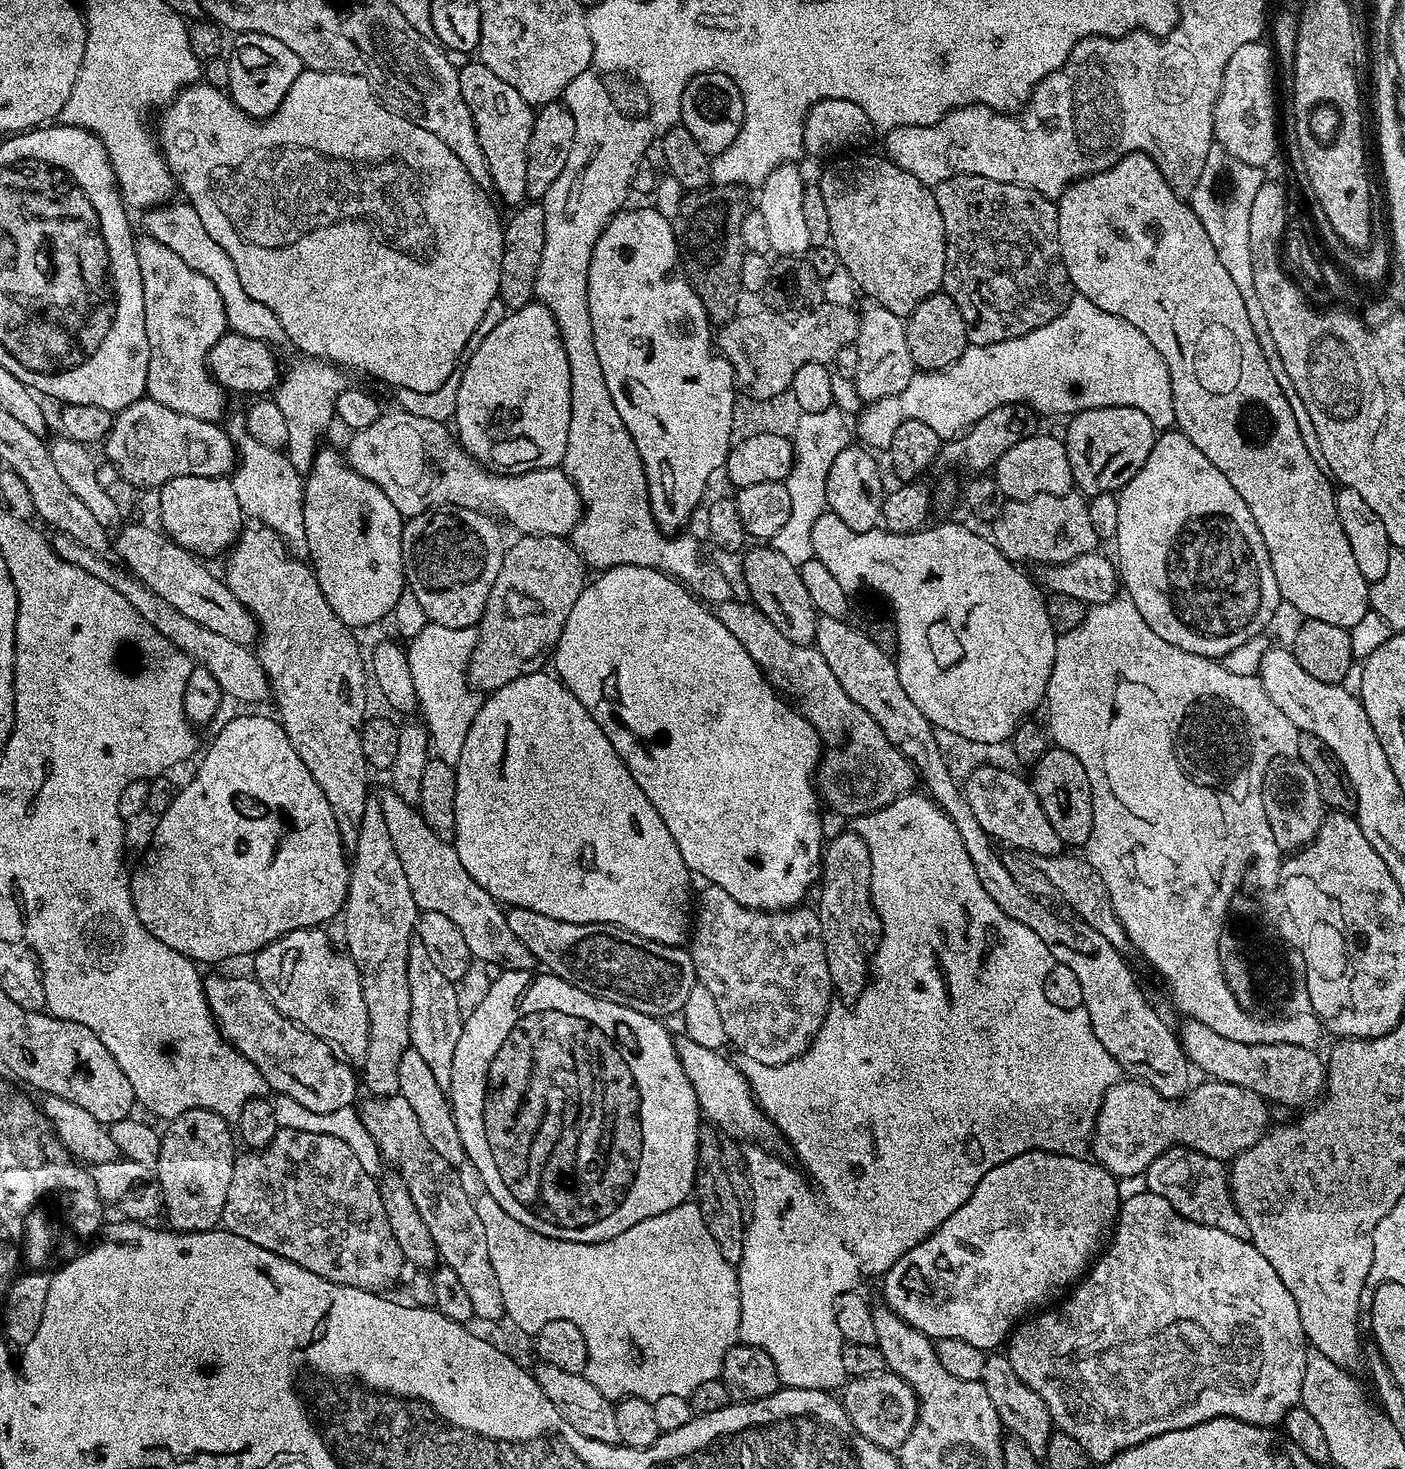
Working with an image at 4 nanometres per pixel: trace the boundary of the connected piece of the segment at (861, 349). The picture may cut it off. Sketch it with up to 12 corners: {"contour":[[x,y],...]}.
{"contour":[[859,313],[854,387],[871,402],[905,390],[917,367],[902,317]]}

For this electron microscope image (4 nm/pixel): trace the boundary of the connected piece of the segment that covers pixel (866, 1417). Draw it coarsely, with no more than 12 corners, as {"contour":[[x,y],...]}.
{"contour":[[887,1370],[849,1379],[842,1403],[856,1432],[899,1450],[920,1409]]}

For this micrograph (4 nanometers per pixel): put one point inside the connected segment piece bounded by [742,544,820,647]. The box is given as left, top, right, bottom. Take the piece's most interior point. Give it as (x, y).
(775, 585)

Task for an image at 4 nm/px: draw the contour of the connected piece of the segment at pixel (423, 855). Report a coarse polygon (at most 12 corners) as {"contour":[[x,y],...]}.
{"contour":[[379,797],[417,909],[450,918],[477,961],[538,961],[455,843]]}

